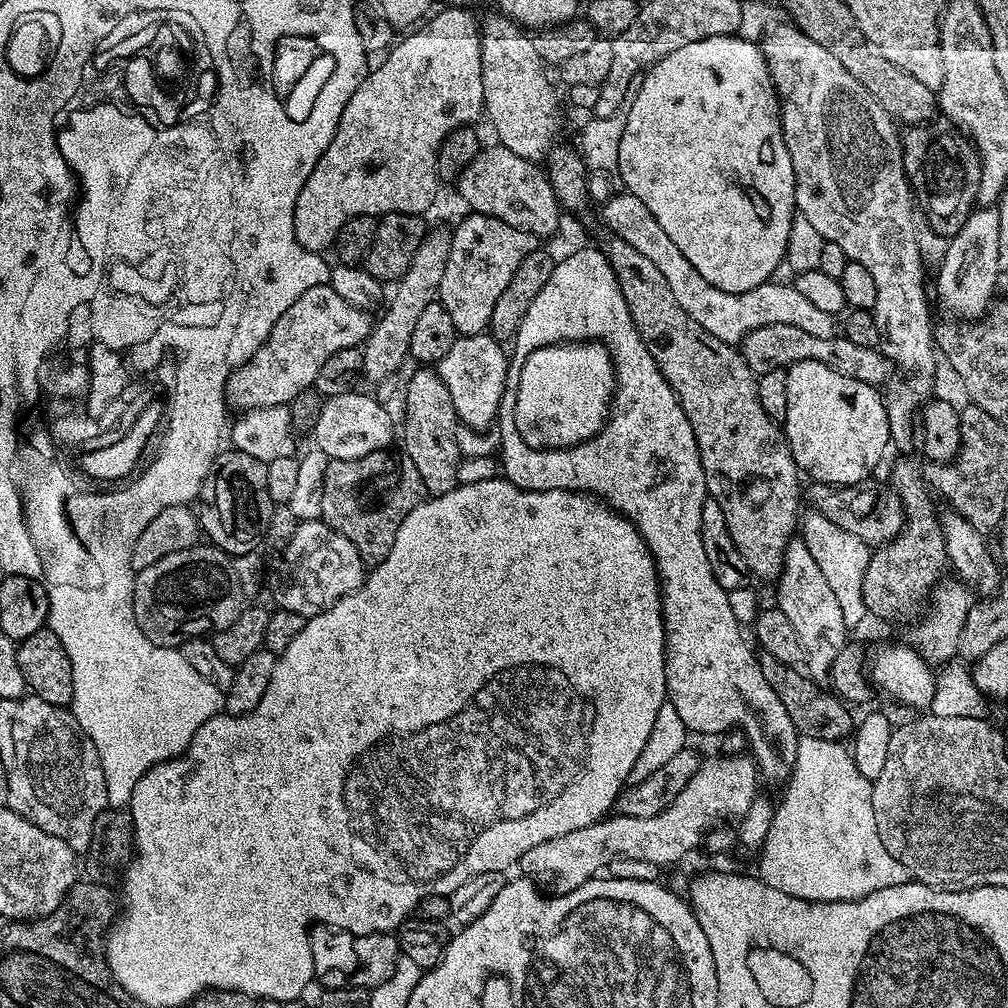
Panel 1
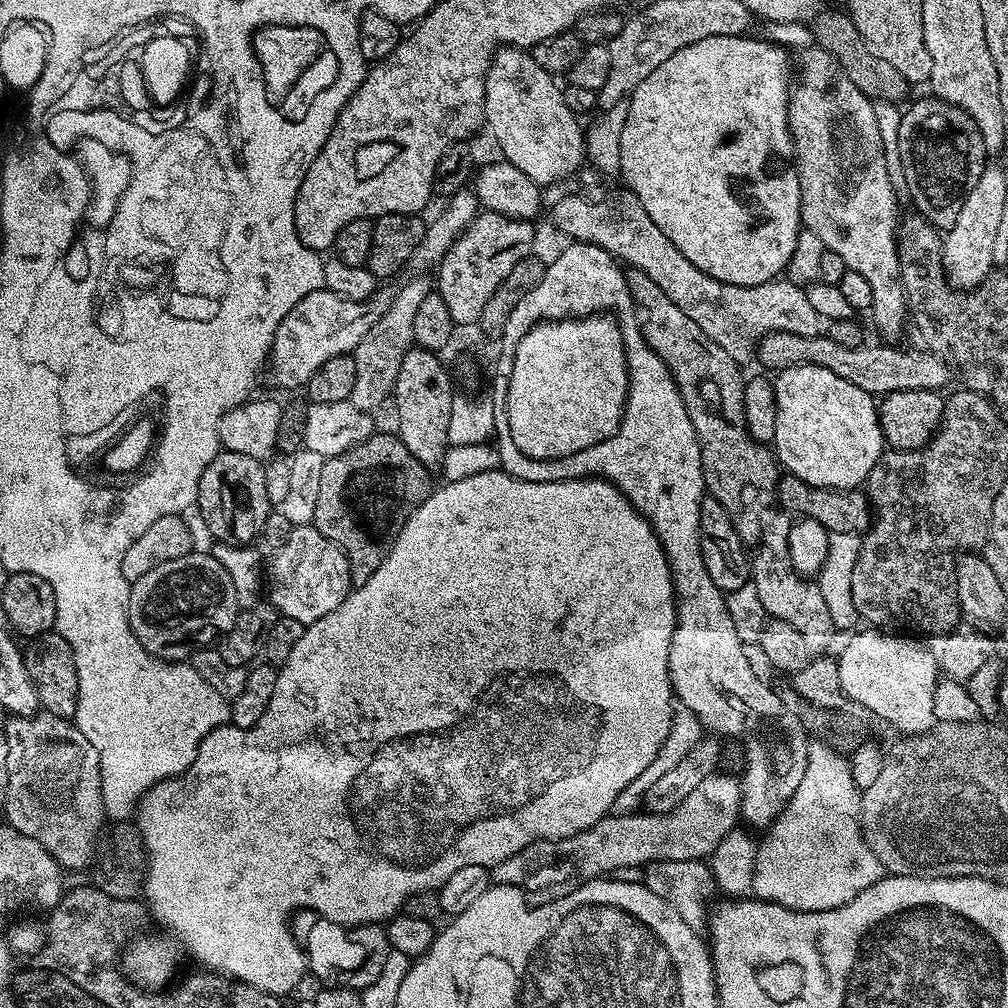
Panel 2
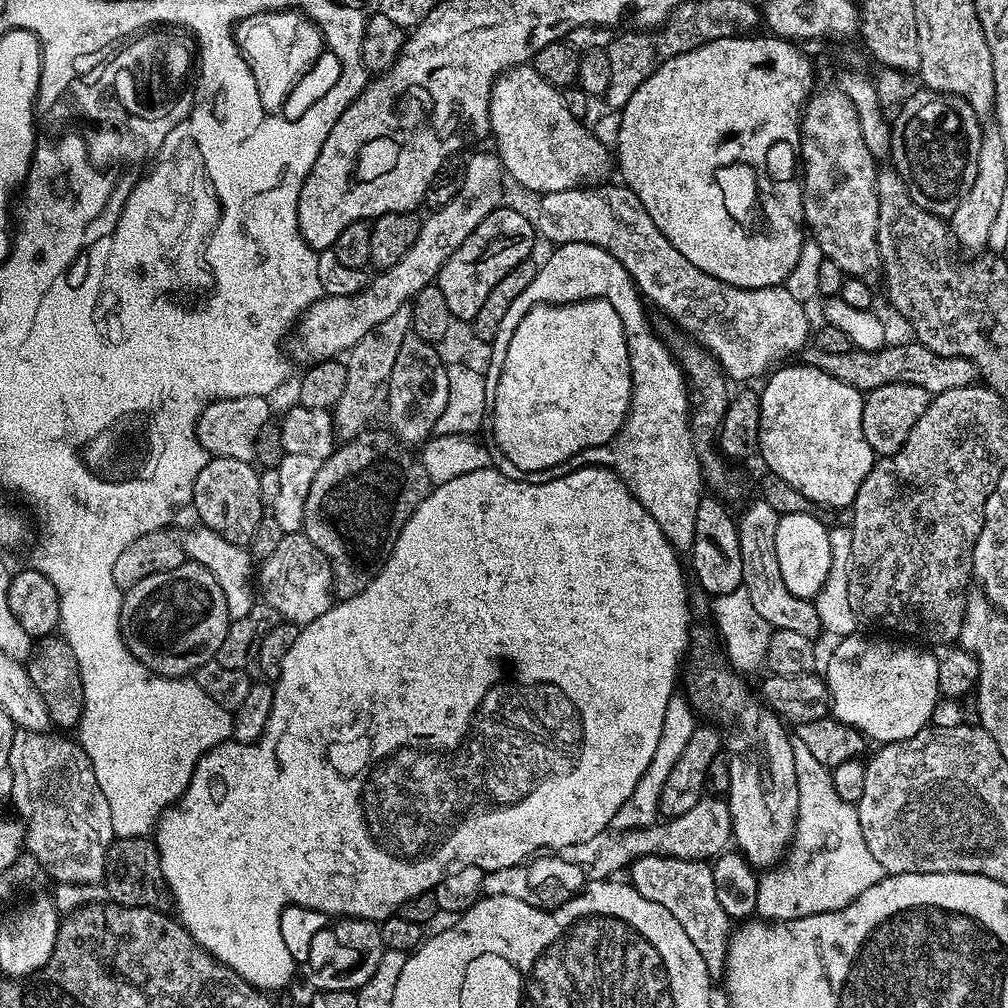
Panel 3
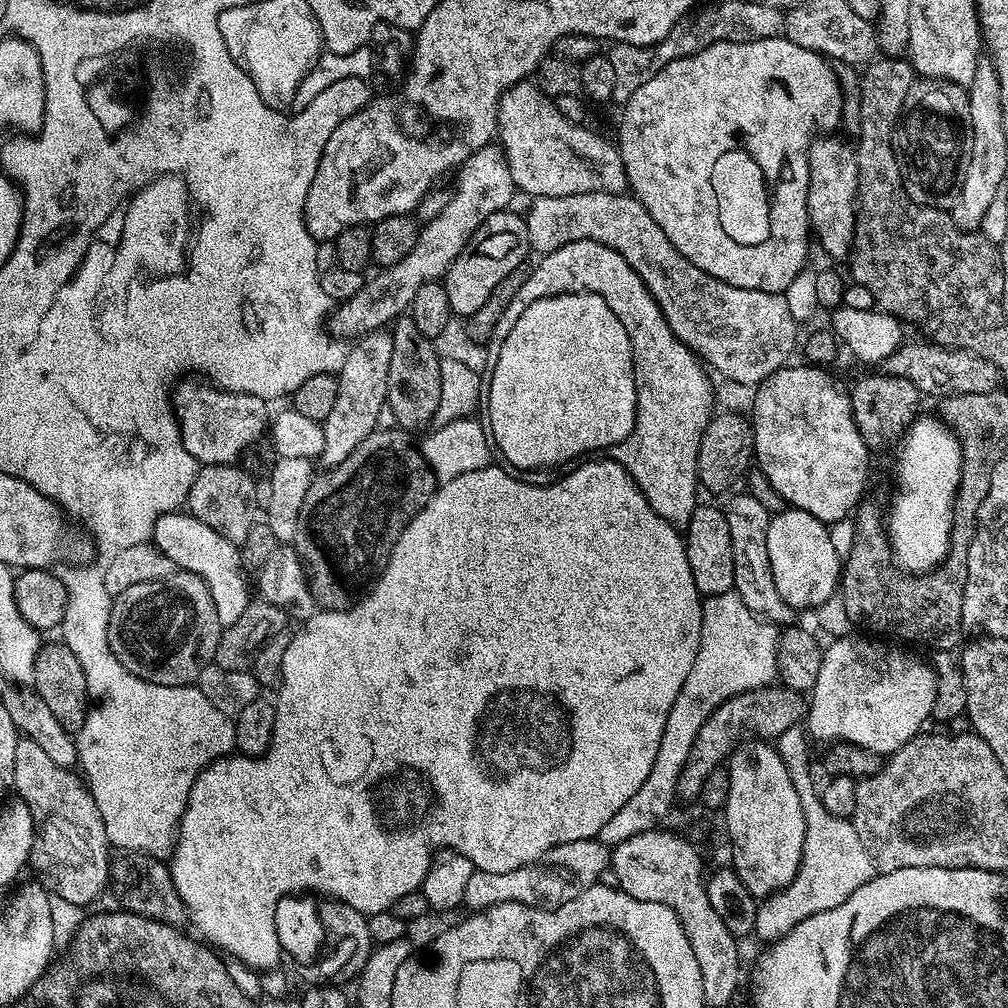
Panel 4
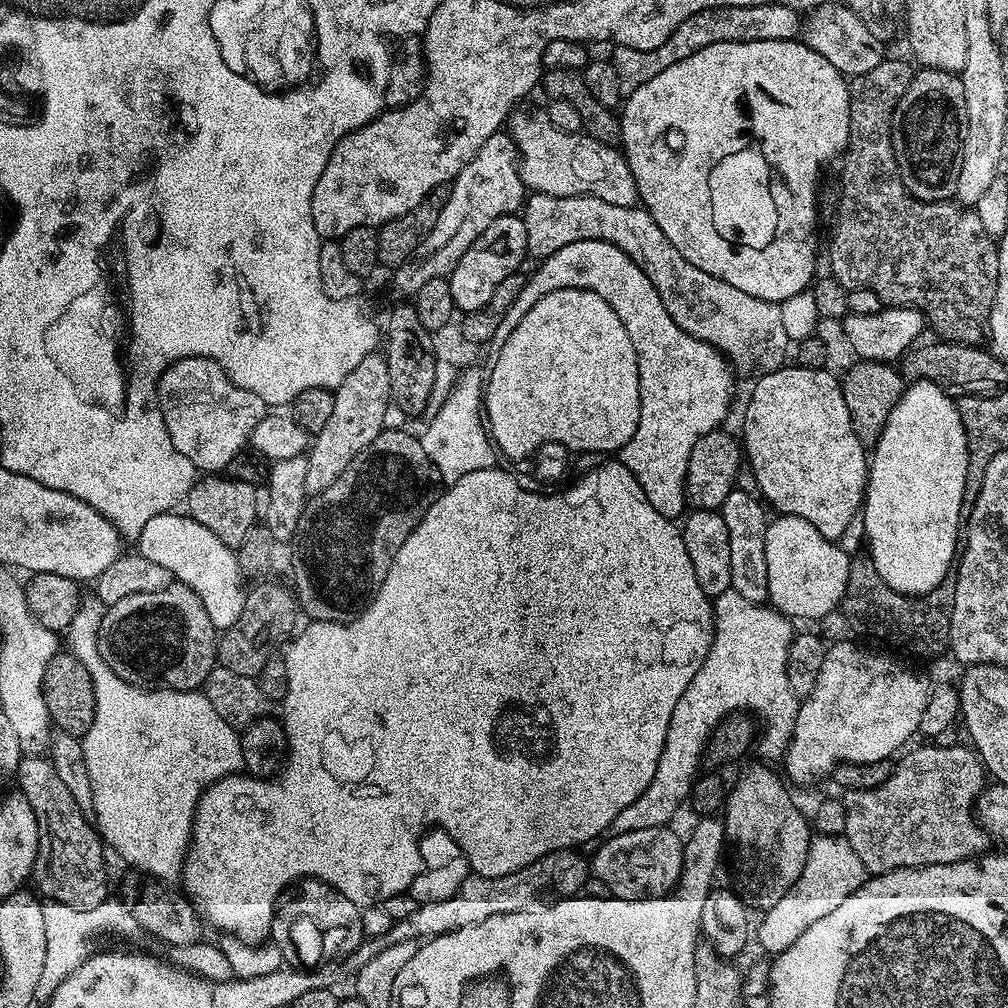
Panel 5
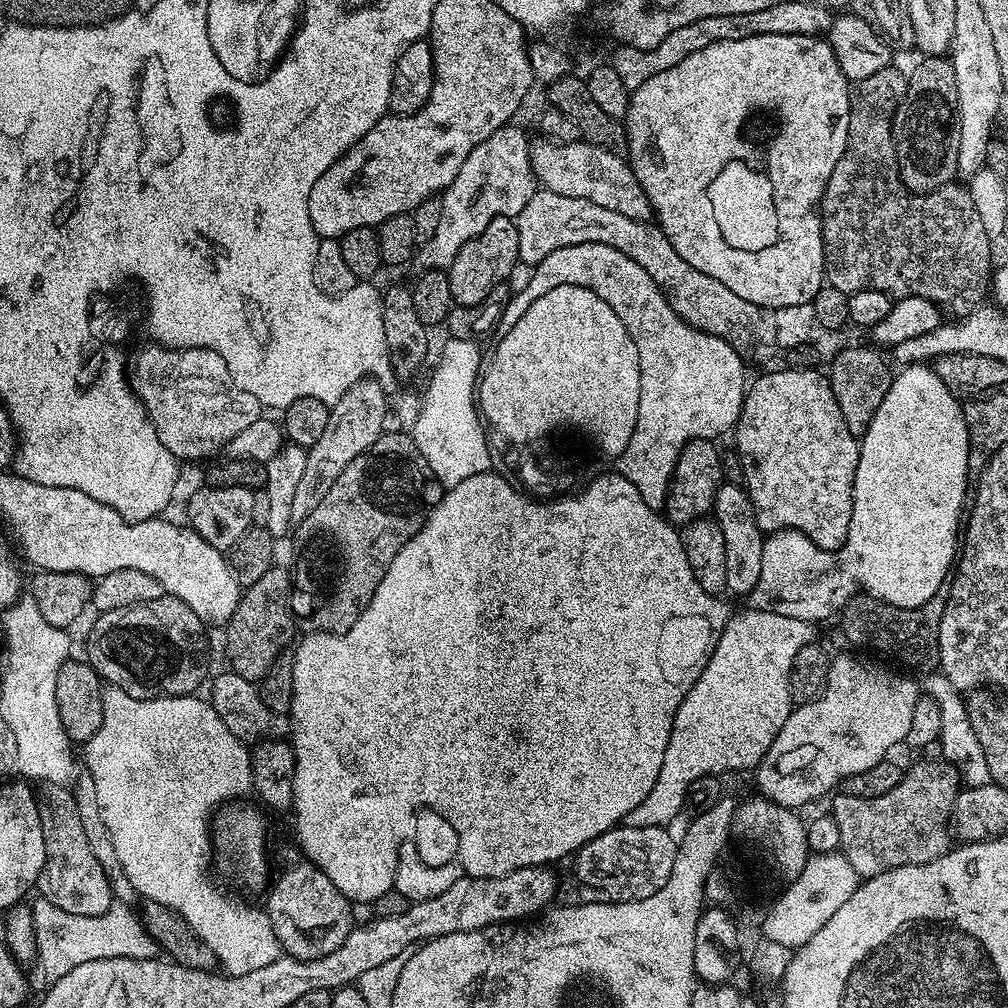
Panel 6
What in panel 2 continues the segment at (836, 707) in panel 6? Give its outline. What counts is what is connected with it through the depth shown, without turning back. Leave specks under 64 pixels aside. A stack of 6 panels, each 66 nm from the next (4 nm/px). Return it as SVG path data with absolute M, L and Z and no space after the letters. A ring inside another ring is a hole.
M871 626L864 630L857 631L857 636L838 654L845 697L869 708L878 719L893 724L900 734L925 732L935 721L934 692L941 675L927 643L919 644L916 641L919 639L907 640L907 635L889 634Z

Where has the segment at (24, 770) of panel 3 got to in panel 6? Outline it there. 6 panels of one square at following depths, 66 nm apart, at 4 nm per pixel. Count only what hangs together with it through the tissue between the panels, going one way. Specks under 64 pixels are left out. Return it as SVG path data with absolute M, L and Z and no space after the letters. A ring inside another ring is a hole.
M59 784L41 787L38 799L41 803L42 838L46 838L46 862L38 881L38 892L43 899L50 901L58 910L66 910L74 916L101 916L110 910L114 902L110 878L98 866L98 858L94 858L94 850L90 850L90 842L86 842L86 833L82 830L82 821L78 818L78 806L71 791Z

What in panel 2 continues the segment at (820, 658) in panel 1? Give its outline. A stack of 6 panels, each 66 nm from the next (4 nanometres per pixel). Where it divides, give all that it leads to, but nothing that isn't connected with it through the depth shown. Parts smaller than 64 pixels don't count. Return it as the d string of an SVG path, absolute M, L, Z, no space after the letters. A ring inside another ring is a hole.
M769 510L764 514L762 539L750 560L750 583L758 590L758 602L762 602L765 613L771 619L785 620L802 634L806 647L813 654L827 653L832 644L832 635L838 629L830 618L830 610L826 610L826 598L822 598L819 583L805 578L799 572L793 572L788 563L788 530L790 527L789 513L783 510Z

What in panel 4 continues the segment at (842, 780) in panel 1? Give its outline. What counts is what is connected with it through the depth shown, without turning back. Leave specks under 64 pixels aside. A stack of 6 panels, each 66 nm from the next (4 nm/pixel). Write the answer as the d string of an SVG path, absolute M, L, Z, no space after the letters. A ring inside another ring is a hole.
M795 727L782 733L774 744L798 790L798 798L806 818L806 838L802 842L802 862L798 866L798 874L794 874L794 878L780 892L771 893L761 908L759 905L755 909L754 932L755 935L760 935L764 942L781 940L786 934L790 934L790 930L794 930L794 926L798 926L798 922L814 914L822 914L822 910L834 910L834 906L842 906L842 902L846 902L846 898L850 898L850 894L854 894L858 886L866 886L866 882L870 882L874 875L870 854L866 846L862 846L862 838L858 838L851 819L828 812L823 799L818 795L818 788L812 785L812 772L808 769L808 752L804 749L804 740L806 741L805 733L799 727Z

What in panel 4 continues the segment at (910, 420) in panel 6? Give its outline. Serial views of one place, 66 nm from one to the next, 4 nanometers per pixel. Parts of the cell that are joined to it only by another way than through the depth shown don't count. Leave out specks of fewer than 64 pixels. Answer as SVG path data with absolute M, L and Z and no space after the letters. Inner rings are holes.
M917 415L898 445L896 480L900 485L892 496L892 509L886 512L886 531L896 567L907 573L927 573L943 562L952 532L952 507L960 485L960 442L943 420L932 416ZM791 506L785 507L783 512L775 513L768 521L766 554L770 558L770 566L774 574L774 586L778 586L778 594L782 594L784 601L794 610L820 608L832 596L837 595L838 589L841 587L842 558L830 542L828 529L829 525L806 514L806 510L798 510Z

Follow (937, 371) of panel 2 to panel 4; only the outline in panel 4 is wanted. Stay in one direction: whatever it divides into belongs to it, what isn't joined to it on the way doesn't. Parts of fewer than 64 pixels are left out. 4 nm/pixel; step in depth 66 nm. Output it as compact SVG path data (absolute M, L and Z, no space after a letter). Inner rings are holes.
M931 342L924 344L901 343L890 358L882 365L883 375L906 378L906 382L914 382L914 386L925 397L957 396L958 394L990 394L1001 387L1000 368L994 362L986 362L986 358L978 358L968 348L943 348Z

